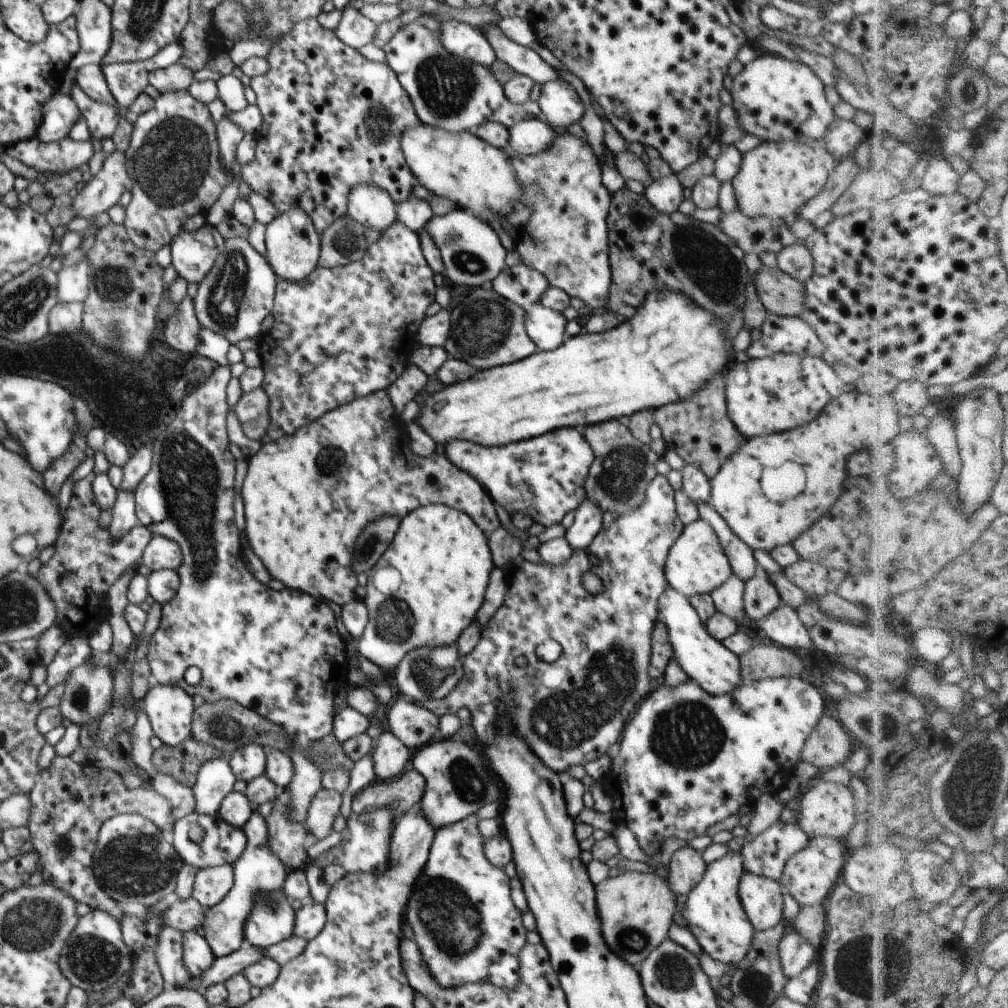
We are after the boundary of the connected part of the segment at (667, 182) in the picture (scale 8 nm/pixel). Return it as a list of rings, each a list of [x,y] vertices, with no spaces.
[[[676,174],[653,180],[643,192],[648,202],[662,215],[669,215],[678,210],[684,199],[684,187]]]

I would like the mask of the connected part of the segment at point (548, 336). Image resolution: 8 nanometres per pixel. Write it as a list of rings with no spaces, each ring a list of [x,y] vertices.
[[[540,302],[526,308],[525,329],[538,351],[558,348],[566,339],[566,323],[561,312],[546,308]]]

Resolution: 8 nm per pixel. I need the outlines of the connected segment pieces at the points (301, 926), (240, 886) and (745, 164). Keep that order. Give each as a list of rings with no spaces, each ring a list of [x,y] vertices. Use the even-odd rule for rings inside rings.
[[[314,900],[304,902],[295,912],[293,934],[307,941],[316,938],[326,924],[327,914],[325,905]]]
[[[256,810],[243,826],[247,843],[245,851],[233,862],[233,885],[230,892],[216,905],[205,911],[203,928],[205,939],[216,958],[238,950],[245,942],[245,920],[259,899],[270,899],[271,892],[280,890],[285,883],[286,866],[269,847],[269,834],[265,818]]]
[[[763,141],[751,151],[743,153],[738,174],[731,180],[737,208],[742,214],[752,217],[779,218],[791,226],[799,216],[802,206],[814,198],[826,184],[828,175],[838,161],[821,144],[804,141]]]

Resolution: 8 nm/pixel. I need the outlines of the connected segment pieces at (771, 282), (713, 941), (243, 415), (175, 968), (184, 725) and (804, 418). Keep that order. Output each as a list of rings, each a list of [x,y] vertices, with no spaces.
[[[762,265],[754,284],[768,313],[798,317],[805,307],[805,283],[792,278],[778,267]]]
[[[729,850],[721,859],[707,864],[704,878],[687,894],[688,901],[682,913],[687,929],[696,937],[701,950],[730,966],[737,965],[748,954],[755,933],[739,895],[739,882],[744,871],[739,851]]]
[[[262,387],[243,393],[235,404],[236,412],[244,434],[252,440],[262,441],[268,425],[273,424],[268,395]]]
[[[164,926],[159,932],[155,955],[165,988],[186,987],[191,974],[183,963],[183,932]]]
[[[153,683],[143,700],[143,712],[148,715],[155,736],[160,738],[164,745],[176,746],[192,738],[191,724],[195,709],[192,697],[184,689],[180,686]]]
[[[776,353],[746,361],[734,360],[724,372],[728,416],[746,439],[798,428],[812,422],[831,400],[850,386],[838,380],[838,371],[838,367],[830,367],[822,357],[801,357],[792,353]]]

